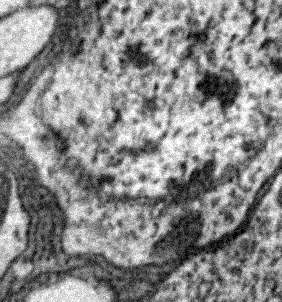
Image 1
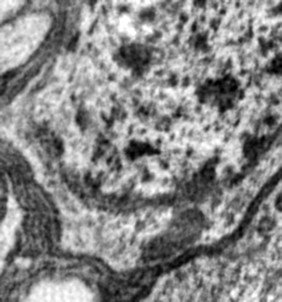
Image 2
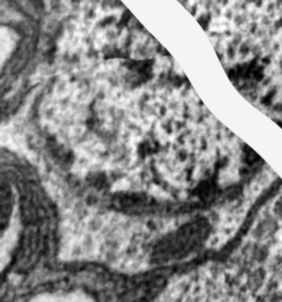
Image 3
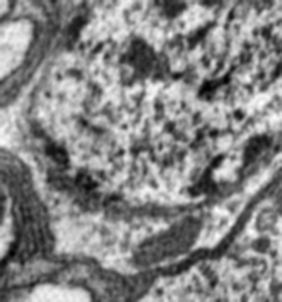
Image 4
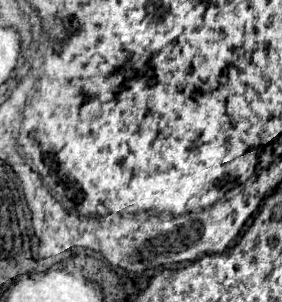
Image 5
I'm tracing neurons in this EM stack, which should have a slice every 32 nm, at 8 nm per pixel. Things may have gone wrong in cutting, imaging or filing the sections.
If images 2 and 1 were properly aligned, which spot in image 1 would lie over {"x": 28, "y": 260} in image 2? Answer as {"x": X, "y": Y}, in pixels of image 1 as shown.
{"x": 26, "y": 267}

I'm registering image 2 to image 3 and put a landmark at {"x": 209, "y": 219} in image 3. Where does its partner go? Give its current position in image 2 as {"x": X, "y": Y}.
{"x": 204, "y": 214}

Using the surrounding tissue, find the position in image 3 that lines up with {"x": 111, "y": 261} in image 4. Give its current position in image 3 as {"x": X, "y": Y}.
{"x": 118, "y": 264}

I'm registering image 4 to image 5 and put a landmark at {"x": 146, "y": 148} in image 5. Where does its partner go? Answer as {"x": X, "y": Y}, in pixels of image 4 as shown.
{"x": 158, "y": 140}

